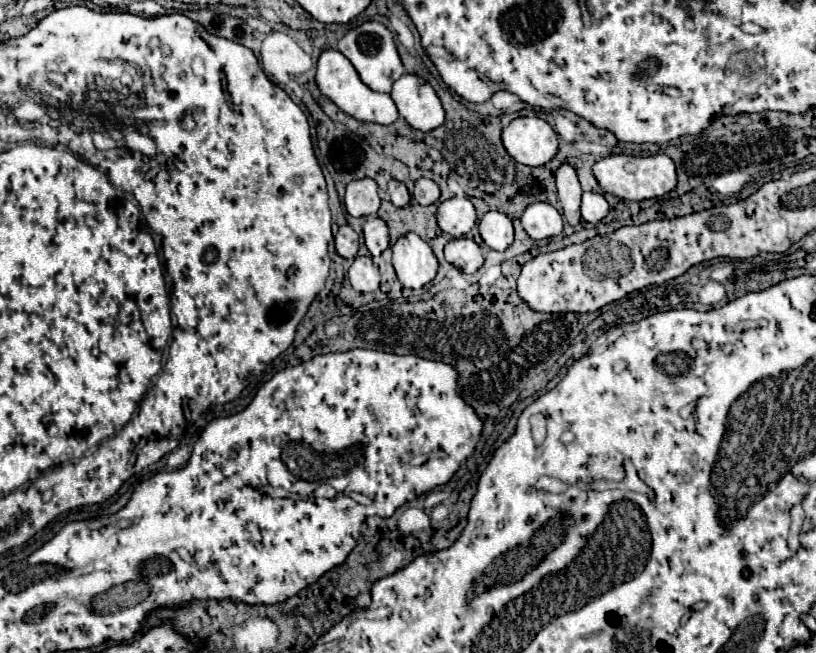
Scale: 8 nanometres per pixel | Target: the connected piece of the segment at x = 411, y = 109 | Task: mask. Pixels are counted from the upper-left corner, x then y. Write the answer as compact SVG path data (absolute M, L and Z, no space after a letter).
M402 75L394 83L390 97L414 129L432 131L444 123L444 109L436 91L418 75Z

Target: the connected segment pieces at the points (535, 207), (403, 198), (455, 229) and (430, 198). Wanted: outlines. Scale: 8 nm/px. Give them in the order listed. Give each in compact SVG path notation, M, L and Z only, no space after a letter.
M532 203L522 215L522 227L532 239L556 237L562 231L562 215L548 203Z
M394 179L388 181L388 195L396 207L406 207L410 201L410 193L408 193L406 185L400 181L394 181Z
M452 197L438 207L438 227L452 237L466 235L476 225L476 209L466 197Z
M418 179L416 185L414 185L414 199L420 203L420 205L432 205L438 201L440 197L440 189L438 185L432 181L432 179Z

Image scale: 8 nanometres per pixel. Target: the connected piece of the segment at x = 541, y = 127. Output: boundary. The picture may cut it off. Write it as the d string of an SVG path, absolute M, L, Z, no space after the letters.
M518 117L504 131L506 151L522 165L546 165L558 151L554 129L540 117Z

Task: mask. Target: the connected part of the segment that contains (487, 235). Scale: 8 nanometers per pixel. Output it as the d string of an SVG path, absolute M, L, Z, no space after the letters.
M488 211L478 223L484 243L494 251L504 251L514 241L514 227L508 215L500 211Z

